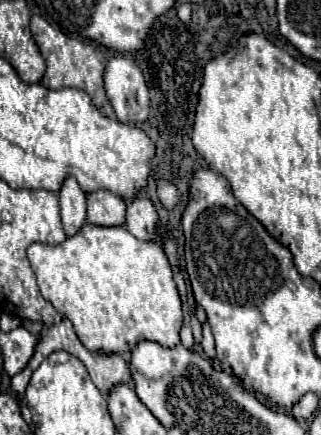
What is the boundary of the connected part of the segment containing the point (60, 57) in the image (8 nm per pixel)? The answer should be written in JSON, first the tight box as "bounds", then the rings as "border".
{"bounds":[30,16,114,118],"border":[[[32,16],[30,22],[30,32],[32,38],[36,40],[36,46],[40,50],[40,54],[46,60],[46,74],[42,78],[42,86],[50,88],[50,90],[60,90],[60,88],[76,88],[86,92],[94,106],[108,118],[114,118],[114,110],[104,94],[104,68],[106,68],[106,56],[102,54],[102,50],[94,44],[88,44],[84,40],[73,37],[56,26],[53,26],[43,16]]]}

